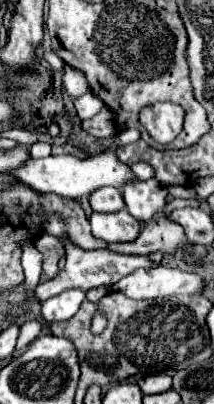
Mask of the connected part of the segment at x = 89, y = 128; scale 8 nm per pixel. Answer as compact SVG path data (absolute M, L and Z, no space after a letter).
M104 106L94 118L82 120L82 128L84 128L88 134L92 134L94 138L98 138L98 140L108 140L108 138L112 138L112 136L116 134L114 112L112 112L108 106Z

